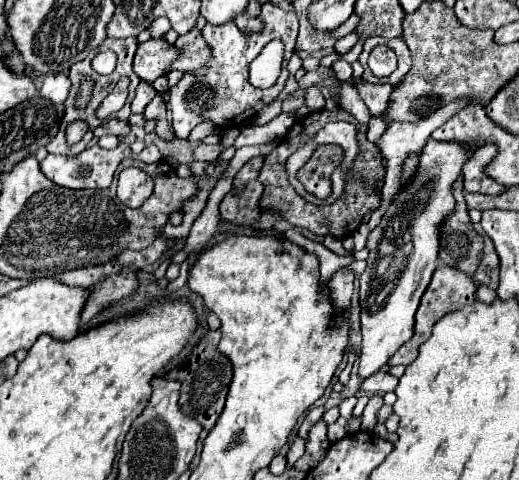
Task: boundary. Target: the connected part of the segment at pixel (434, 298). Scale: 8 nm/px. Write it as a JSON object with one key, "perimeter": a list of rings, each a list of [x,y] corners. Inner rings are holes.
{"perimeter":[[[438,266],[432,280],[430,280],[430,286],[426,288],[422,300],[420,300],[420,308],[416,312],[416,328],[414,328],[414,336],[406,342],[406,346],[402,346],[392,358],[390,358],[390,366],[396,366],[396,364],[402,364],[402,366],[408,366],[414,362],[414,358],[418,356],[418,346],[430,336],[430,330],[432,326],[450,310],[456,310],[456,308],[462,308],[466,304],[470,304],[474,300],[474,292],[476,292],[476,284],[474,280],[460,272],[460,270],[454,270],[450,266]]]}

